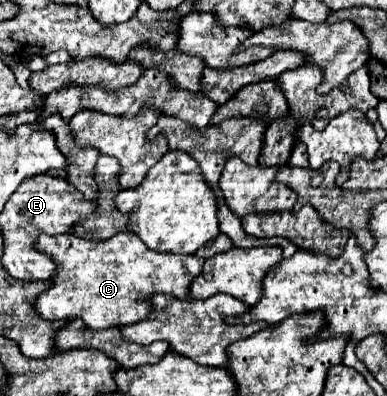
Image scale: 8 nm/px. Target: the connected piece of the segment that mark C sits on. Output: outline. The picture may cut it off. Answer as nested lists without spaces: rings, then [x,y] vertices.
[[[117,233],[107,241],[87,241],[77,235],[39,235],[35,249],[43,251],[45,255],[51,255],[51,259],[57,265],[55,275],[51,277],[51,287],[37,295],[35,311],[43,319],[83,319],[83,323],[91,329],[107,329],[107,327],[121,327],[127,323],[137,323],[145,319],[151,311],[149,297],[153,293],[169,293],[177,299],[189,297],[189,285],[191,279],[199,275],[203,267],[203,259],[195,255],[173,255],[173,253],[157,253],[151,251],[139,241],[135,233]]]

